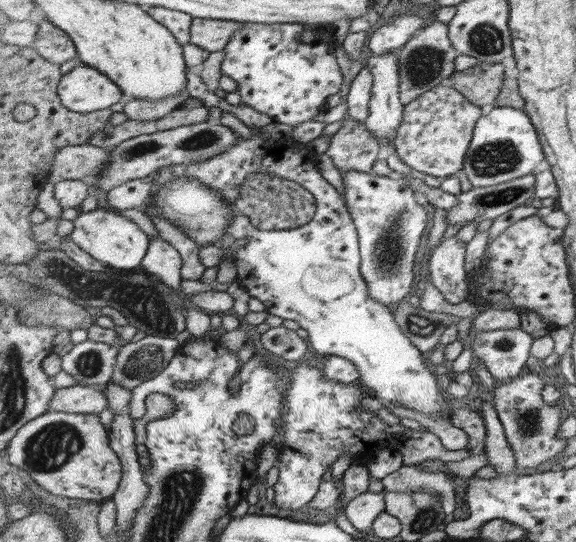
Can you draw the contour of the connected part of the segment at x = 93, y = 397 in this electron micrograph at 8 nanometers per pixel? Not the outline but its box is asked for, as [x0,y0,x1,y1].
[50,384,109,415]

